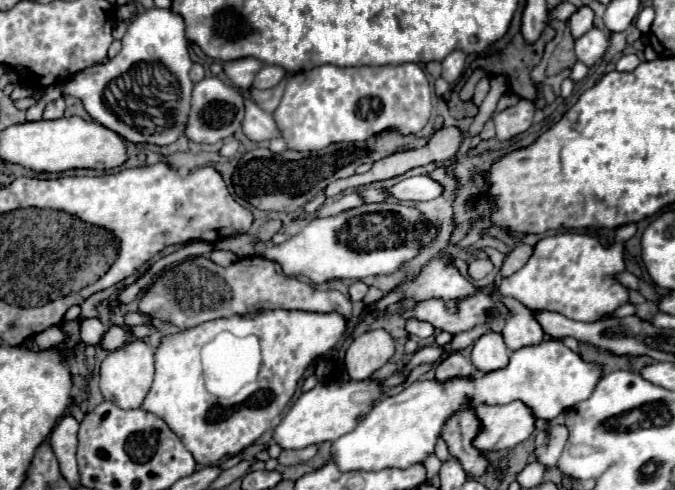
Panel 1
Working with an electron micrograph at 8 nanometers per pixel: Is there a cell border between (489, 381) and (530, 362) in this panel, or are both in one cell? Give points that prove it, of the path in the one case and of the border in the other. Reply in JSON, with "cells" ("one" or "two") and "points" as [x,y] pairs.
{"cells":"one","points":[[513,377]]}

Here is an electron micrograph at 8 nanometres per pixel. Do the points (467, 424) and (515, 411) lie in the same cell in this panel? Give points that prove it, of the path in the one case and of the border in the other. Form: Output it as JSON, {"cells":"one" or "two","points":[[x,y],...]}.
{"cells":"two","points":[[474,411],[476,418],[479,418],[481,428],[479,434],[476,434],[476,437],[472,440],[472,443]]}

